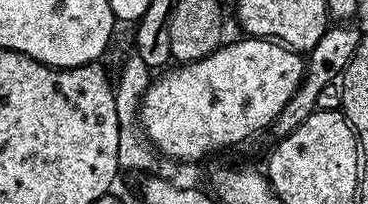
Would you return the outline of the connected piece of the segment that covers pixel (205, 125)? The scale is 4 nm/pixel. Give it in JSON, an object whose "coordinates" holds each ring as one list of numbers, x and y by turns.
{"coordinates":[[250,36,241,40,245,41,233,41,230,45,229,42,223,43,214,53,198,61,178,64,173,67,177,69,162,72,158,76,162,77,150,84,141,100,139,124,162,158,197,161,208,153,229,149,265,128,268,130,295,95,304,79,306,58,280,41]]}

